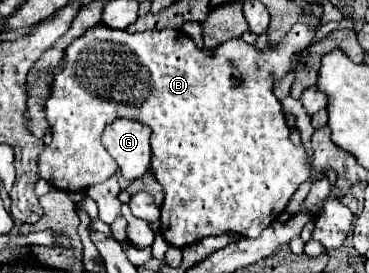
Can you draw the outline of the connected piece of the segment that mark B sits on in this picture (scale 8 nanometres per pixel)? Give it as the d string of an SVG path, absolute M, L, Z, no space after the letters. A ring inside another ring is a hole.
M298 22L292 26L292 30L288 32L288 36L284 38L284 42L278 46L278 48L270 48L266 46L262 52L258 52L252 44L246 44L242 42L240 38L234 38L234 40L228 40L226 44L222 44L220 48L214 50L214 56L206 56L202 50L198 50L194 46L194 42L180 30L144 30L142 34L130 34L126 30L110 30L102 24L90 28L84 32L84 36L80 36L80 40L76 38L68 50L66 50L66 56L64 60L60 62L60 72L56 70L54 72L54 82L52 82L52 94L46 102L46 118L48 122L52 124L54 128L54 138L52 138L52 144L40 154L40 160L38 160L38 168L40 168L40 174L44 176L44 180L48 180L50 184L58 186L60 190L64 192L80 192L84 188L88 188L90 184L98 184L98 182L104 182L108 180L118 168L114 166L114 160L110 158L108 152L102 150L102 142L100 142L100 136L102 136L102 130L106 124L110 124L112 120L116 118L132 118L132 120L140 120L144 124L148 124L152 128L152 172L158 180L158 184L164 188L166 192L166 198L164 198L164 204L160 208L162 216L160 216L160 234L164 236L164 240L170 244L170 246L176 246L176 248L184 248L184 246L190 246L194 244L196 240L202 240L202 238L208 238L208 236L220 236L224 232L232 232L232 234L238 234L238 236L248 236L248 238L256 238L260 236L260 232L264 228L268 228L276 218L278 214L282 214L290 202L290 198L294 196L294 192L298 190L300 184L308 182L312 178L312 182L324 178L324 174L312 174L312 158L308 156L306 148L304 146L294 146L288 138L290 134L290 128L286 126L286 118L284 118L284 112L282 112L282 104L280 100L274 96L272 92L272 86L278 78L286 76L288 70L290 70L290 58L294 52L298 52L300 48L308 48L308 44L312 42L314 38L314 30L310 30L306 24ZM232 70L238 70L240 72L240 84L234 84L232 82Z

